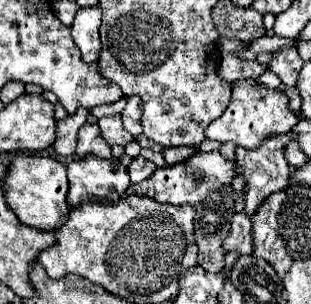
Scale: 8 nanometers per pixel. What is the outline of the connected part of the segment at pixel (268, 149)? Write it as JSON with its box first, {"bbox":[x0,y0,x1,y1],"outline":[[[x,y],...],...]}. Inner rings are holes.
{"bbox":[237,132,295,216],"outline":[[[287,132],[283,136],[271,136],[271,140],[263,140],[259,148],[247,150],[237,148],[237,164],[245,170],[245,182],[247,182],[247,194],[245,194],[245,212],[253,216],[253,212],[259,208],[259,202],[269,198],[273,192],[279,192],[283,186],[287,186],[289,180],[289,162],[285,160],[285,148],[287,144],[295,140],[295,132]]]}

